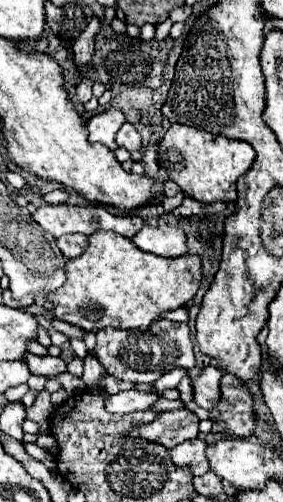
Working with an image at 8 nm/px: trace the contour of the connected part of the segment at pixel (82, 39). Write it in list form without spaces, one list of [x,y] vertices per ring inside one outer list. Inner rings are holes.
[[[93,16],[91,22],[87,24],[87,28],[73,40],[73,58],[79,66],[85,66],[91,60],[91,56],[95,52],[93,44],[95,44],[95,34],[99,32],[99,26],[101,26],[99,20]]]

